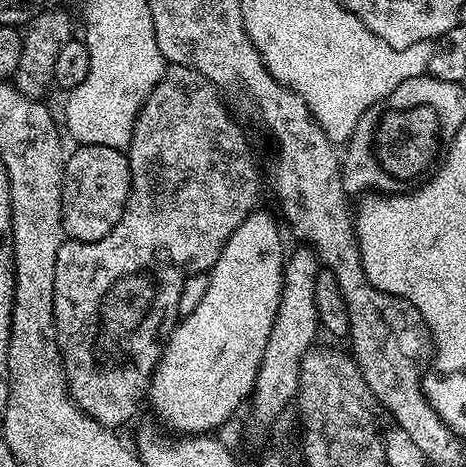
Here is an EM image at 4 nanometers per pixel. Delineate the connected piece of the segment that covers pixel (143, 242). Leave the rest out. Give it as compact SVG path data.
M169 64L164 70L162 79L156 84L143 109L140 110L136 127L132 132L132 143L126 150L128 165L132 168L132 186L122 219L112 228L110 235L97 241L68 239L58 251L58 263L54 271L54 315L56 338L60 344L64 374L68 380L68 396L76 402L83 413L103 425L120 427L116 425L126 424L139 411L140 404L145 404L156 365L164 353L164 343L176 328L178 318L181 316L178 311L178 299L182 299L184 280L193 273L208 273L218 255L222 255L222 247L226 247L230 235L234 235L236 228L259 206L256 204L260 201L260 173L256 170L256 161L252 158L248 137L240 130L239 123L228 114L223 99L225 100L221 90L216 88L213 81L206 79L206 75L190 67Z

